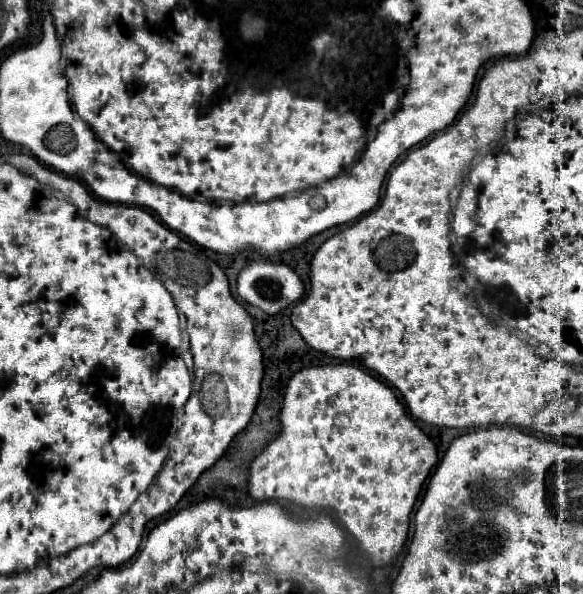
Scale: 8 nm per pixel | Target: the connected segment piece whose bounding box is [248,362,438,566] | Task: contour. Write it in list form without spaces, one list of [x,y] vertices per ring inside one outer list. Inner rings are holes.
[[[338,362],[338,364],[322,364],[322,366],[308,366],[298,370],[284,386],[284,400],[282,400],[282,408],[280,408],[280,416],[278,416],[282,430],[274,436],[274,440],[252,460],[250,470],[248,470],[248,494],[256,500],[256,502],[270,502],[270,500],[286,500],[292,502],[294,506],[298,506],[304,512],[312,512],[314,508],[318,510],[332,510],[336,522],[348,532],[349,536],[356,540],[358,548],[366,554],[366,558],[370,560],[372,566],[386,566],[390,564],[392,558],[396,558],[402,552],[402,546],[406,544],[406,536],[408,536],[408,522],[410,522],[410,512],[412,506],[422,490],[424,480],[428,478],[430,470],[436,466],[438,462],[438,450],[434,446],[434,442],[404,414],[402,404],[398,402],[396,394],[380,380],[376,380],[370,372],[346,364],[346,362]]]

